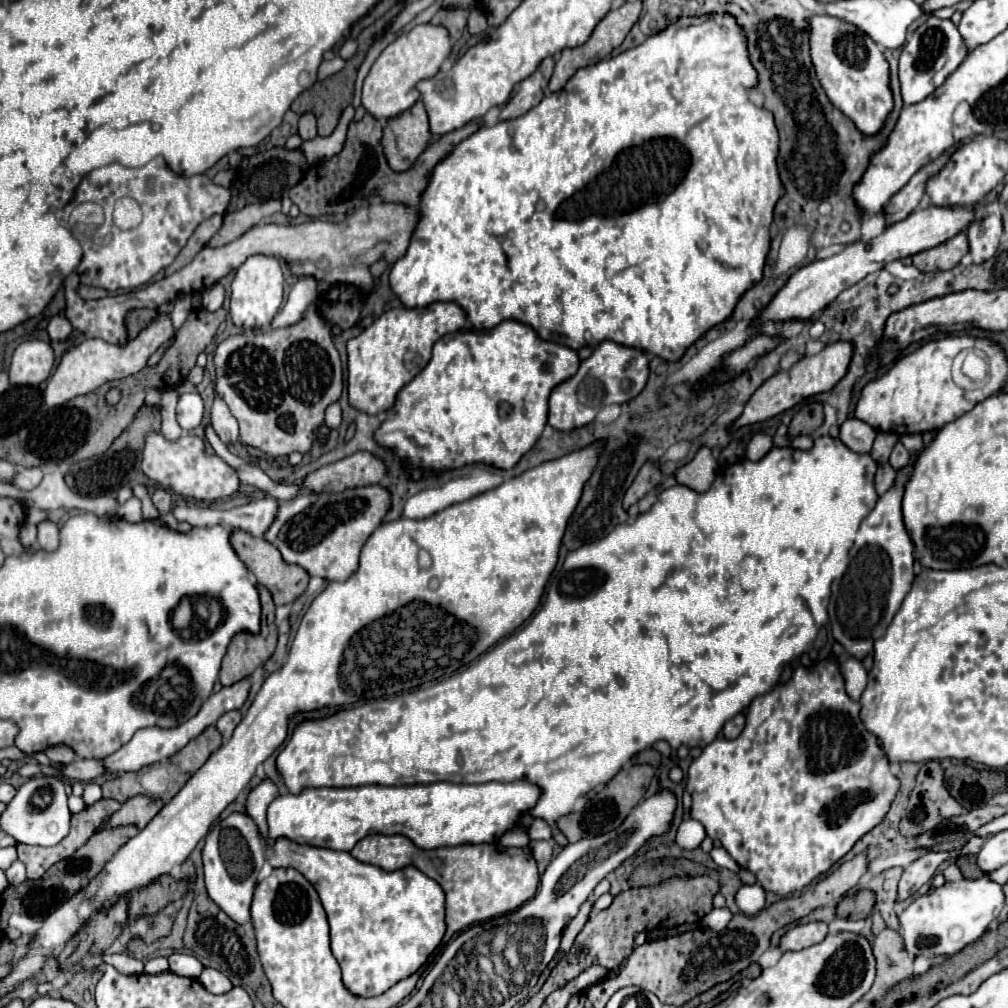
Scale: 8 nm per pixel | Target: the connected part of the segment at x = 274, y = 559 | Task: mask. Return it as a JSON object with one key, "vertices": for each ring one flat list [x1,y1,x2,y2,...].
{"vertices":[[231,531,231,545,233,545,233,551,237,553,237,557,245,563,245,567,255,575,255,579,259,581,259,585,267,587,269,593,273,595,273,601,275,605,285,605,285,603,293,603,299,595,305,593,307,589,307,583,309,583,309,575,303,567,297,567,297,565,291,565,291,563,285,563,279,549,275,545,271,545,269,541,265,539,255,539,253,535,245,533,245,531]]}

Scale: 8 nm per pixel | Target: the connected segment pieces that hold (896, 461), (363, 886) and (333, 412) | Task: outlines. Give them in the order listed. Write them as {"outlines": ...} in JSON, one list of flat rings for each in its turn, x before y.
{"outlines":[[[897,443,897,445,893,447,893,461,889,461,889,463,891,463,891,467,893,467,895,471,901,471,903,467,909,465,909,459,911,459,911,453,909,453,901,443]],[[263,779,257,787,253,787,247,793,245,813,259,825,261,837,265,841,265,855,267,855,269,865,271,867,293,867,317,889,321,903,329,917,331,949,333,949,335,959,341,965,345,987,355,995,373,997,373,995,385,993,397,981,413,975,427,961,427,957,437,949,437,945,441,943,445,935,445,893,441,891,441,887,415,867,405,867,405,869,387,873,375,865,367,865,367,863,353,859,345,851,299,845,287,837,279,837,271,841,267,835,265,811,267,811,267,805,277,795,279,795,277,785,271,779]],[[331,403,325,411,325,423,331,427,331,429,337,429,339,423,341,423,341,407,339,403]]]}

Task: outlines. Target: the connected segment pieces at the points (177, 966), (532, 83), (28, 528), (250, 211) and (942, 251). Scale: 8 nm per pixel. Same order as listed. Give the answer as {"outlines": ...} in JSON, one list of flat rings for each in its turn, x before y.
{"outlines":[[[173,953,169,957,169,971,175,973,175,975,183,975,183,977,189,977,189,979,197,979,201,975,201,971,203,971,203,965,193,955]],[[545,57,535,69,535,73,531,73,527,79,519,83,519,91,501,109,501,117,499,117,501,121,525,115,531,107,535,107,545,97,545,91,553,73,553,65,555,65,553,57]],[[25,523,19,531,19,537,23,537,23,547,29,547,37,541,37,529,33,523]],[[275,199,271,203,255,203,255,205,247,205,239,211,233,211,233,213,225,213,223,227,213,235,209,245,211,247,221,247,225,243,231,243,233,239,241,237,247,229,261,223,265,217,277,213,279,209,281,209,281,201]],[[961,231,955,237,947,239,945,243,927,249,927,251,919,251,915,255,911,255,905,263,915,265,921,271,939,271,939,269,953,269,963,255,969,253,969,243,967,243,967,235]]]}

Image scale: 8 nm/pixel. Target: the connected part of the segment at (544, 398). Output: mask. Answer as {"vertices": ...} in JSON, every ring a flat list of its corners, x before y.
{"vertices":[[513,319,501,321,495,329,479,335,475,329,445,335,435,343,427,367,401,389,391,419,383,421,375,439,379,445,391,447,397,455,411,459,413,479,471,463,511,469,539,439,547,423,549,393,555,385,575,375,577,369,579,357,575,349,543,341,529,325]]}

